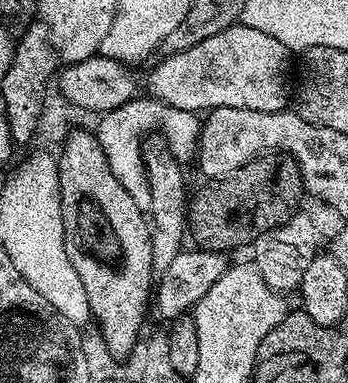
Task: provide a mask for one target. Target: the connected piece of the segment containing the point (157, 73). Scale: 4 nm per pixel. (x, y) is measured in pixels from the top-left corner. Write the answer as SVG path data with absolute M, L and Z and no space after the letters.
M237 22L222 30L222 34L190 46L190 50L163 57L161 64L148 72L147 95L172 108L197 114L213 108L283 112L290 104L288 56L290 50L282 42Z

